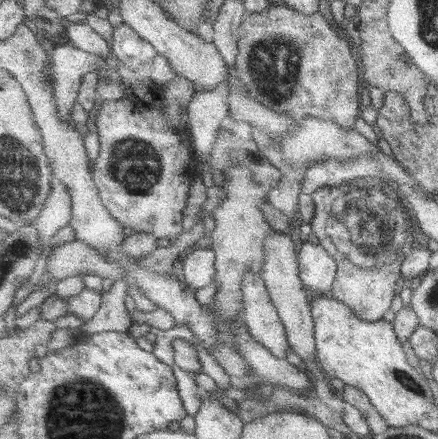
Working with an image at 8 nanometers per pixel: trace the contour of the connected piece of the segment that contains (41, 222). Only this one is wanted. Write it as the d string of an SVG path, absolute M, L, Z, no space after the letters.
M54 175L54 190L43 208L41 215L29 222L39 228L39 236L43 240L44 250L49 250L49 241L73 220L73 195L69 193L67 185Z

